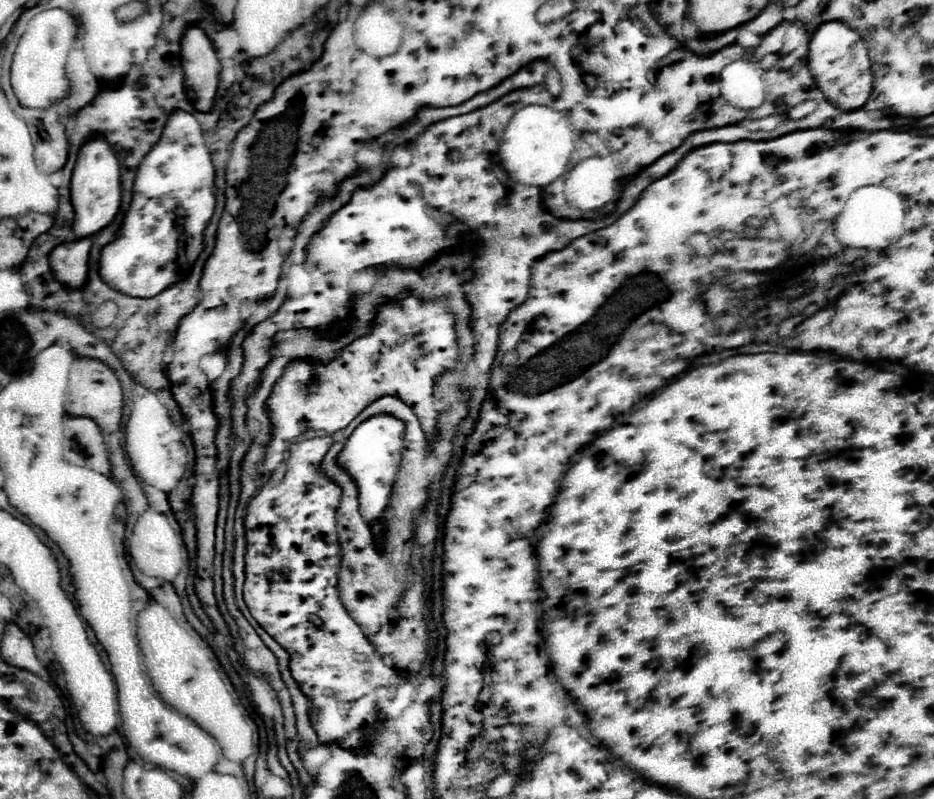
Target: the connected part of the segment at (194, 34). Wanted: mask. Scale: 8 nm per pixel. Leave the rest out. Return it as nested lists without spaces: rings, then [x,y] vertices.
[[[190,24],[182,36],[182,66],[186,86],[196,94],[196,110],[212,110],[214,94],[218,88],[220,62],[212,40],[202,28],[194,24]]]

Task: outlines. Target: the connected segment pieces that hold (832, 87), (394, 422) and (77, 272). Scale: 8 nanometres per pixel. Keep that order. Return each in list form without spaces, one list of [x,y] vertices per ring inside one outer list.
[[[832,20],[816,28],[808,48],[808,68],[812,76],[816,78],[816,84],[822,90],[824,98],[830,104],[842,110],[858,110],[866,104],[872,90],[868,46],[864,38],[856,30],[852,30],[848,24]]]
[[[376,414],[364,420],[356,426],[356,430],[346,440],[342,452],[336,456],[336,462],[340,468],[344,468],[350,478],[356,482],[358,488],[358,502],[360,502],[360,514],[370,524],[372,536],[376,544],[384,542],[384,528],[386,528],[386,508],[392,494],[392,486],[396,482],[400,462],[402,462],[402,450],[404,450],[404,422],[392,414]]]
[[[80,238],[74,242],[58,244],[50,252],[50,266],[54,270],[56,280],[64,282],[66,286],[80,288],[88,276],[88,252],[92,246],[92,238]]]

